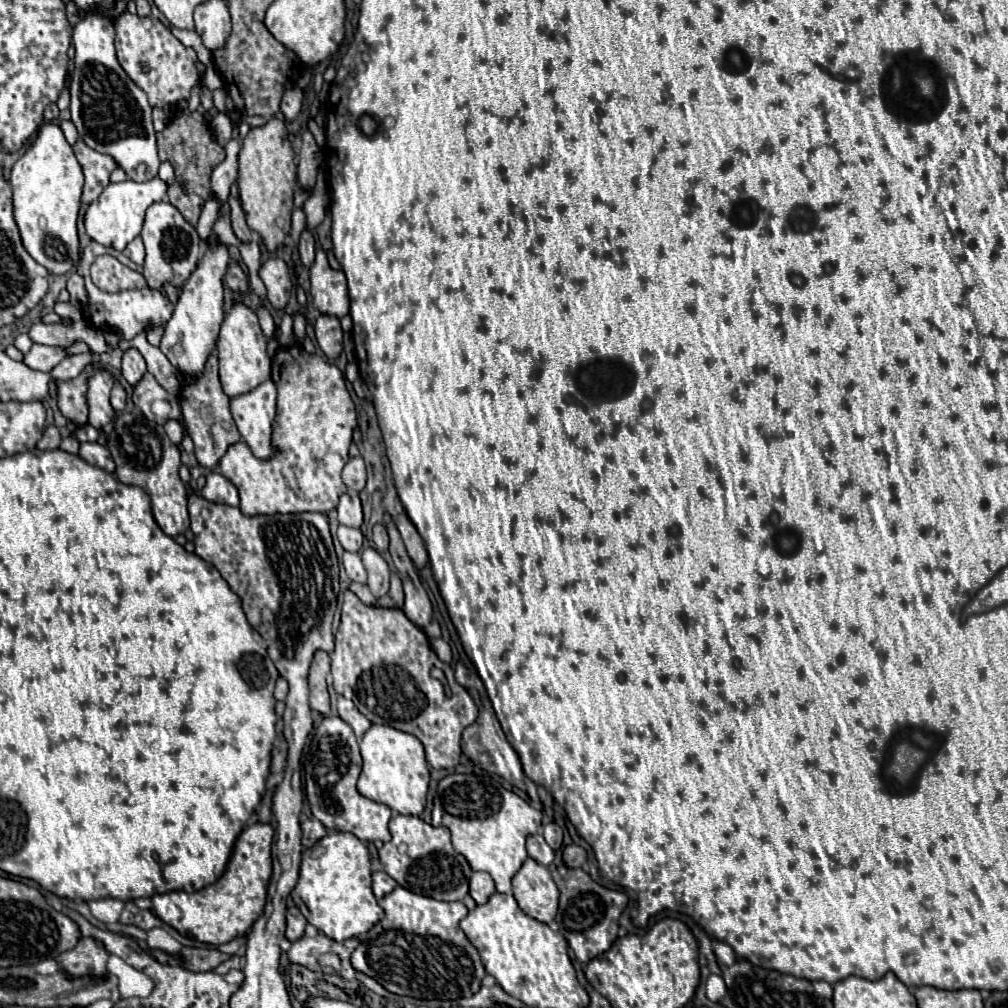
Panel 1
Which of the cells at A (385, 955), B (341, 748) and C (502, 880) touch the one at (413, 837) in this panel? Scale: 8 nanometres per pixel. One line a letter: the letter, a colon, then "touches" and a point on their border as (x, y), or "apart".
A: touches (427, 895)
B: touches (388, 829)
C: touches (453, 845)

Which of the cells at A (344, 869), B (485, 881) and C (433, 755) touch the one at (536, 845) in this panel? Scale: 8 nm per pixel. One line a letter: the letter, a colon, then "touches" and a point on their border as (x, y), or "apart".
A: apart
B: apart
C: apart

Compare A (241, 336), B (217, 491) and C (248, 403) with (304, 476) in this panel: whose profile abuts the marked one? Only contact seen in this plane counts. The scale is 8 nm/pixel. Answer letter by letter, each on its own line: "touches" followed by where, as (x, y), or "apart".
A: touches (270, 368)
B: touches (231, 483)
C: touches (271, 429)

